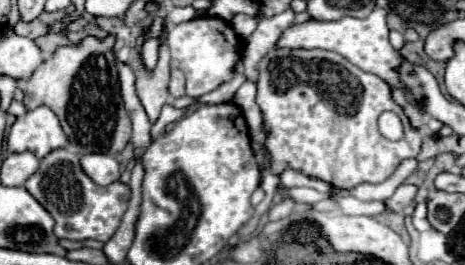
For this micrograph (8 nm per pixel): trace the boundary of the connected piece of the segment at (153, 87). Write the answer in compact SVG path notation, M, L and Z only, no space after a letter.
M162 35L162 45L160 45L160 59L154 71L146 71L142 67L142 61L136 59L136 63L132 63L134 71L136 71L136 85L138 85L138 97L142 97L142 105L150 117L150 121L154 123L160 115L162 105L168 99L168 83L170 83L170 55L168 49L164 45L164 37Z

